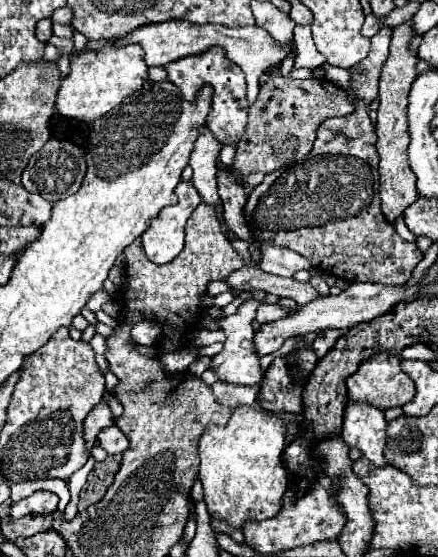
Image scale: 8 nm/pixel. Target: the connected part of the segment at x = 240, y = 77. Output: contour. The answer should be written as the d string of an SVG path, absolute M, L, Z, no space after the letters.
M211 47L209 51L205 51L205 55L191 55L185 59L177 59L177 63L169 63L169 67L165 67L165 71L167 71L167 79L171 83L175 83L181 89L181 93L185 95L185 99L189 99L189 101L197 95L197 89L205 83L209 83L215 89L207 127L217 137L217 141L235 145L247 125L245 75L235 63L229 63L229 59L225 59L225 51L221 51L221 47Z

